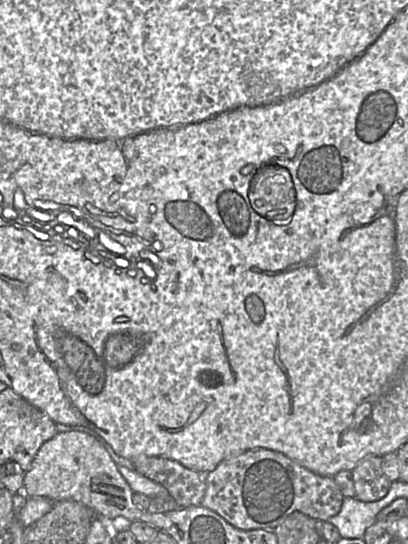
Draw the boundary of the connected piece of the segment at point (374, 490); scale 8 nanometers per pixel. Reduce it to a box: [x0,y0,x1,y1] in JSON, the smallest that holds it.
[351,456,391,502]

